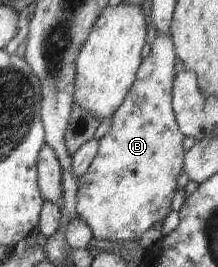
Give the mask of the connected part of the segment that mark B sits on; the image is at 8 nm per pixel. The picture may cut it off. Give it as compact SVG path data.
M151 33L150 36L150 45L151 51L138 67L138 72L136 73L136 80L130 88L130 92L126 95L124 102L120 105L120 108L116 110L113 114L114 118L112 118L112 126L109 128L108 133L99 140L99 149L98 154L93 158L93 161L90 163L88 170L80 176L79 179L79 189L77 190L77 203L75 206L78 218L86 221L86 224L91 228L93 232L94 238L97 238L100 241L100 244L104 240L108 240L110 242L126 242L126 240L139 240L142 234L146 232L149 228L152 228L154 224L158 224L158 222L162 222L170 211L172 211L171 202L176 189L176 180L178 176L183 173L183 160L185 150L182 147L182 140L184 140L184 135L178 126L178 123L175 119L175 114L171 105L172 100L172 91L173 91L173 82L175 76L177 75L174 66L176 66L176 51L175 46L171 37L171 34L168 33Z

